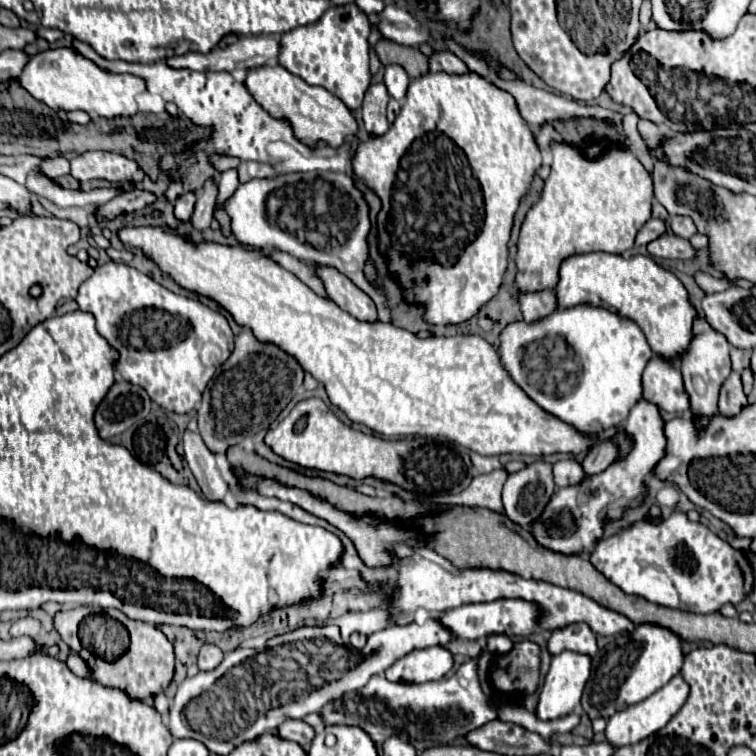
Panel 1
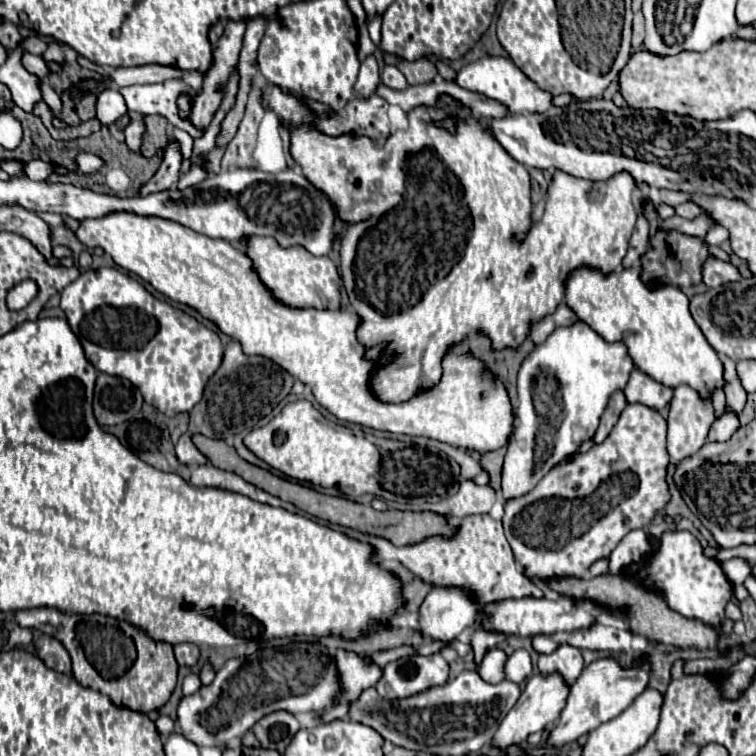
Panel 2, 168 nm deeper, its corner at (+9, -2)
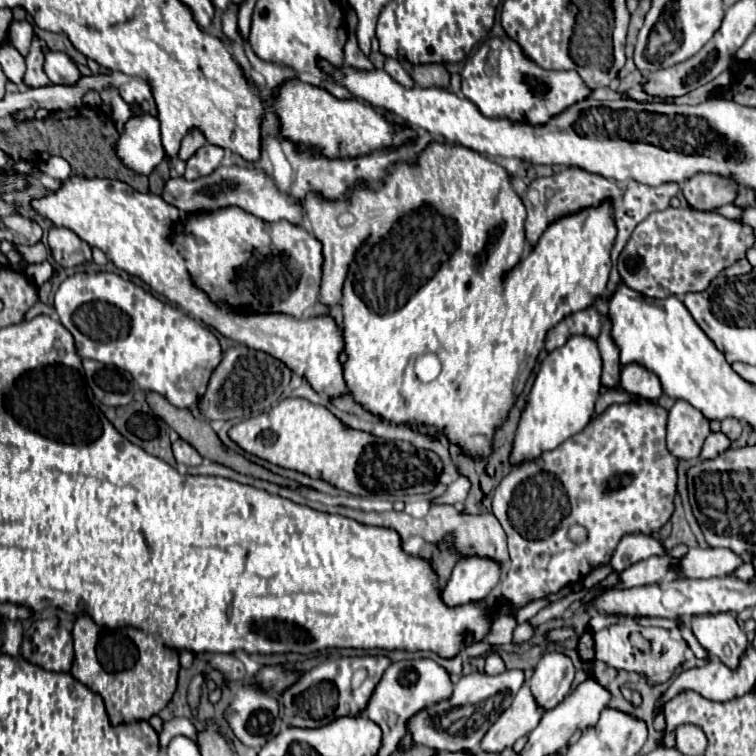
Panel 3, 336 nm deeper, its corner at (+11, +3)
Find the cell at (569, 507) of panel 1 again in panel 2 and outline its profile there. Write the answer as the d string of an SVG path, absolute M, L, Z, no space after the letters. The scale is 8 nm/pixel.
M628 404L602 446L592 446L572 462L560 462L530 494L504 504L504 532L516 560L524 566L524 574L534 582L554 576L586 578L594 560L608 556L630 530L646 528L652 516L666 506L670 500L666 486L668 460L666 420L648 406Z

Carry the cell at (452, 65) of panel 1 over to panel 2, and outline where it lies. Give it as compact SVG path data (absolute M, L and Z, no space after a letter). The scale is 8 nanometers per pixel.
M488 56L488 58L482 58L478 62L472 62L468 66L464 66L458 74L456 74L456 80L454 80L458 86L462 88L468 88L468 90L474 90L474 92L480 92L488 98L494 98L494 100L500 100L508 106L508 110L512 114L522 114L522 112L546 112L552 104L550 104L550 94L540 90L532 80L528 80L520 68L514 66L512 60L508 58L500 58L500 56Z

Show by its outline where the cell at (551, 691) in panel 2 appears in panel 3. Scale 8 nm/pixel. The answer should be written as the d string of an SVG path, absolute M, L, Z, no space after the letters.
M528 683L516 693L512 705L494 721L494 725L486 731L480 741L482 751L486 753L500 753L506 747L512 747L516 739L528 735L540 721L542 709L536 705Z

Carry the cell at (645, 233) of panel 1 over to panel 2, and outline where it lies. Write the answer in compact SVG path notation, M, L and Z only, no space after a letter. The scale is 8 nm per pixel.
M700 214L694 220L684 220L684 218L672 216L672 218L660 222L660 230L664 230L664 232L678 230L678 232L694 236L694 238L702 238L708 232L710 226L714 226L714 222L710 222L710 218L706 218L706 214Z

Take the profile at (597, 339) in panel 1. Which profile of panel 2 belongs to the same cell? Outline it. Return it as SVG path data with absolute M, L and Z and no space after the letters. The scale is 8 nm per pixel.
M578 320L572 326L558 326L542 344L522 360L518 368L518 410L516 430L508 444L508 452L502 468L502 496L514 500L528 494L556 464L566 460L578 446L594 436L600 424L600 416L606 410L614 392L624 390L634 362L622 342L606 342L586 322Z

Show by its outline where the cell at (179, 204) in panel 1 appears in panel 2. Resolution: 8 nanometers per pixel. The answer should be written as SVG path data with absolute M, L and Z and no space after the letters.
M200 158L198 162L194 162L192 164L192 168L186 172L186 174L182 174L180 176L180 182L178 182L178 190L186 190L186 188L190 188L190 186L194 186L194 184L200 184L208 174L206 174L206 170L202 168L202 164L204 164L204 158Z

